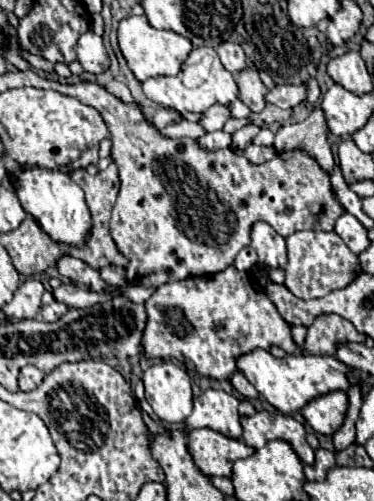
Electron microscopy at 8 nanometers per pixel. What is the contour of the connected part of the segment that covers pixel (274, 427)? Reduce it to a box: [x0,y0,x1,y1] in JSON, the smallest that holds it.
[241,412,315,464]

